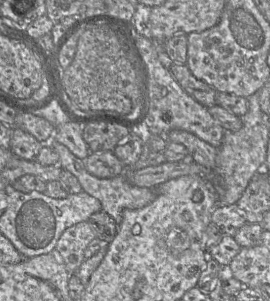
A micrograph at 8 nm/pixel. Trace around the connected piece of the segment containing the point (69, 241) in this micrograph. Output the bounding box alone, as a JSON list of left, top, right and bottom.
[55,222,97,274]

